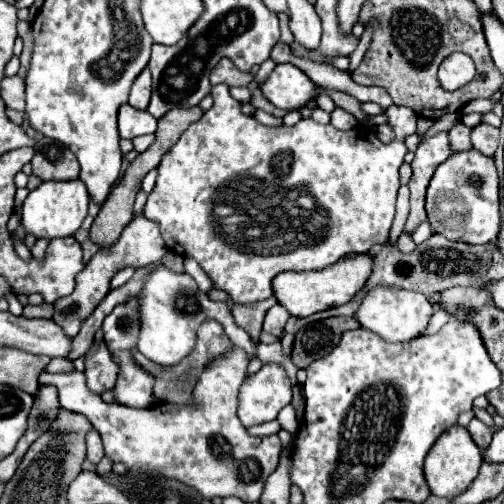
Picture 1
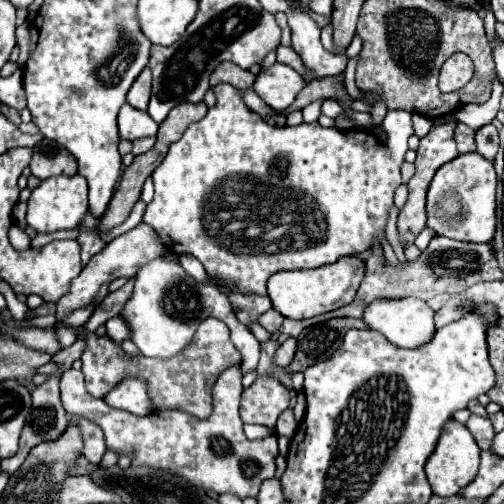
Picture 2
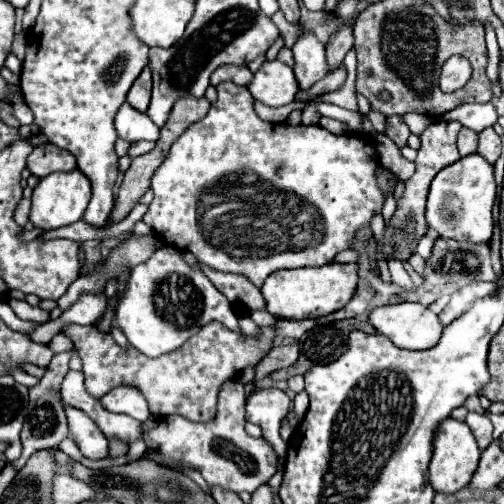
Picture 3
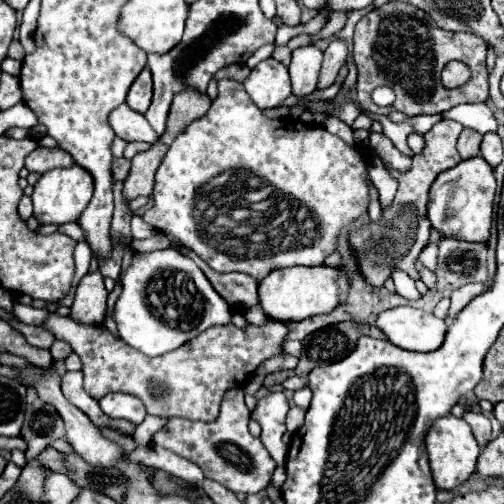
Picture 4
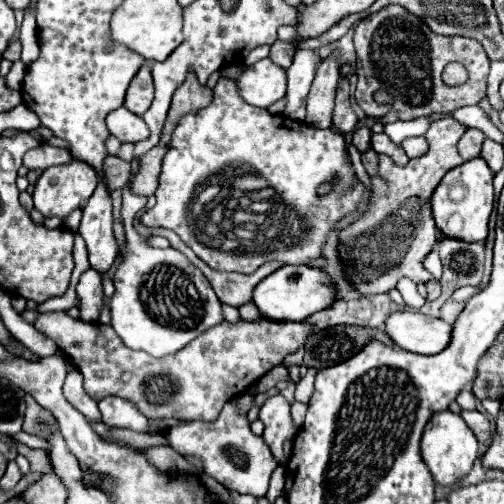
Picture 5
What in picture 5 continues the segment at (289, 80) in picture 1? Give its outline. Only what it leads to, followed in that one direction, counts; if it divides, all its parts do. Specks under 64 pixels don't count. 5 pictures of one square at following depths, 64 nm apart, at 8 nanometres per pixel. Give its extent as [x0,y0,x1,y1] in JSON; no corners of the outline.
[236,58,286,108]

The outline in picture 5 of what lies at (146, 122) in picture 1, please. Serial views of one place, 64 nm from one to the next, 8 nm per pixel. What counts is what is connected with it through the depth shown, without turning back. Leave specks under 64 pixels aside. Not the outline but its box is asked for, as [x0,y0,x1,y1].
[106,106,150,142]

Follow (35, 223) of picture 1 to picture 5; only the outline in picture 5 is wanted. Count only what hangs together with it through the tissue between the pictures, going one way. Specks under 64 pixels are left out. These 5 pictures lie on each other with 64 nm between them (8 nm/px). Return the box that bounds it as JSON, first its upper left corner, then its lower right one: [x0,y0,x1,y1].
[34,160,100,218]

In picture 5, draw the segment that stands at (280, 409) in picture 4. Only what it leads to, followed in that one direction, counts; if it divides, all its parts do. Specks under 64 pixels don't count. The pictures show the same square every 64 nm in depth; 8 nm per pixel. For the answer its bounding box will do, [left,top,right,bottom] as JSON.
[258,394,298,462]

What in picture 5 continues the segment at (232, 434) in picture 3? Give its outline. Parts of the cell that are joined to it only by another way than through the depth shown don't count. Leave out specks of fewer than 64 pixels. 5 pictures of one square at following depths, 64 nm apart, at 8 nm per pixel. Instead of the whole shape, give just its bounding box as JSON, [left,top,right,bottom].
[166,400,278,498]

